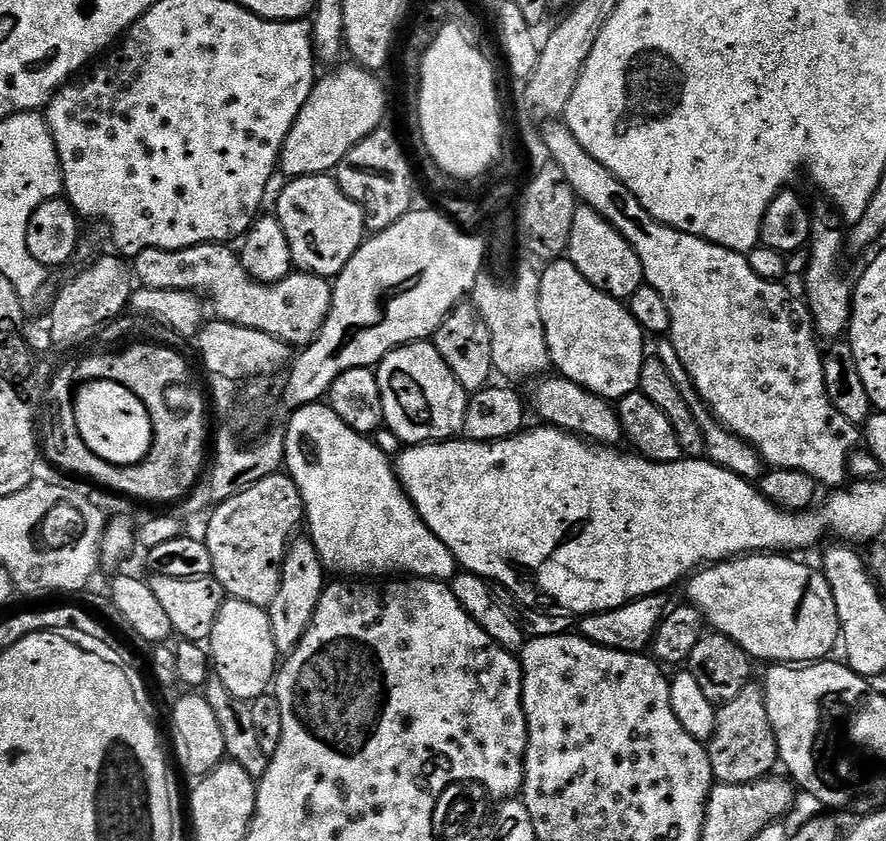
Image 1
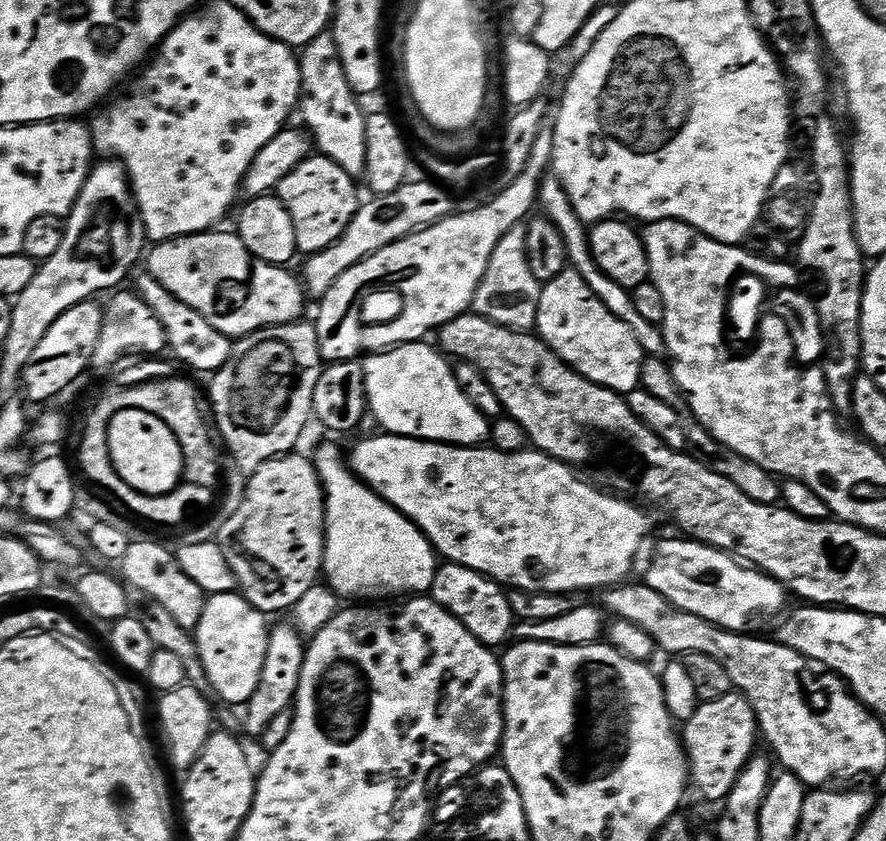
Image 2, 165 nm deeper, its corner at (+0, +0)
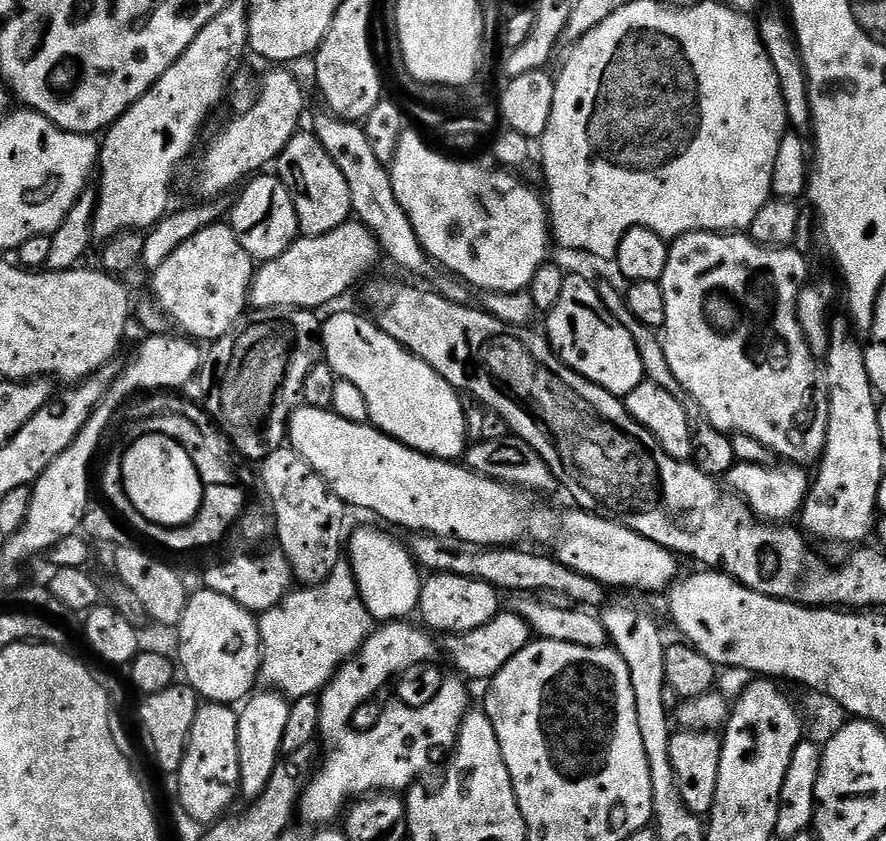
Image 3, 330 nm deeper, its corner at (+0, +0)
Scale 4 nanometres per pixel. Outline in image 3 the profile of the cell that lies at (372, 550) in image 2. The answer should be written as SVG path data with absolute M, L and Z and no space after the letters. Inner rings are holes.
M383 527L360 528L356 533L349 535L346 540L346 563L352 568L356 579L356 585L360 591L362 602L366 610L376 622L400 622L417 611L420 606L420 585L422 583L422 572L415 560L412 559L411 551L404 548Z

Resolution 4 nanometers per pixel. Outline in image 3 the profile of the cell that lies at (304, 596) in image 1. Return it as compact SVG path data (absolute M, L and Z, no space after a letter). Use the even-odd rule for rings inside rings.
M271 690L263 691L249 696L238 712L238 770L240 796L244 798L260 796L266 788L266 782L270 782L270 774L274 774L276 765L281 763L282 734L286 730L286 722L290 719L292 709L287 696Z

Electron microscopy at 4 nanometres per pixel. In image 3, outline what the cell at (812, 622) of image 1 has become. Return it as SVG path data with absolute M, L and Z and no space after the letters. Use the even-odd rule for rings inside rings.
M583 510L575 511L564 512L561 516L548 516L540 524L540 540L552 547L549 548L551 555L555 556L558 562L609 589L641 588L644 592L661 592L661 594L671 589L678 576L678 571L676 572L678 560L671 550L658 546L658 542L650 542L650 538L642 538L642 534L604 516Z

